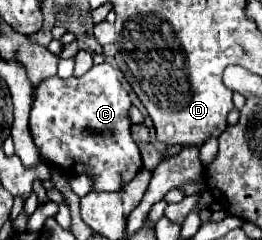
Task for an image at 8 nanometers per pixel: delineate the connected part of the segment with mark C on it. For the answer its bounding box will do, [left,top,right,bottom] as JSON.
[29,62,143,190]

